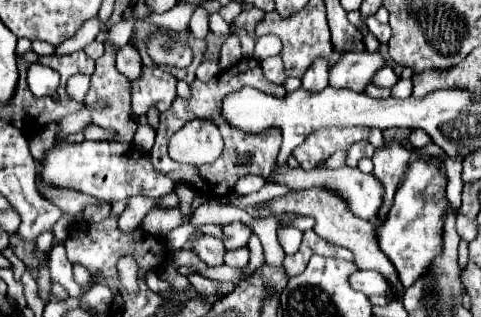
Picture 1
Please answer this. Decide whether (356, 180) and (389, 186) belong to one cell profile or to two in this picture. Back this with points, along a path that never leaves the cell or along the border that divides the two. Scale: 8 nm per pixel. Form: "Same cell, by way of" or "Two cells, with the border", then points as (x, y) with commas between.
Two cells, with the border (372, 173), (373, 176), (377, 178), (379, 182), (381, 182), (384, 190), (382, 206), (379, 208), (378, 211), (376, 225)

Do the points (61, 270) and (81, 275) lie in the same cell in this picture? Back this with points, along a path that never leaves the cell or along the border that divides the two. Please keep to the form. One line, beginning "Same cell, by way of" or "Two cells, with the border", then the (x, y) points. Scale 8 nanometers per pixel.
Two cells, with the border (73, 263), (72, 271), (74, 280), (78, 284), (80, 284), (80, 286), (82, 286), (83, 291)

